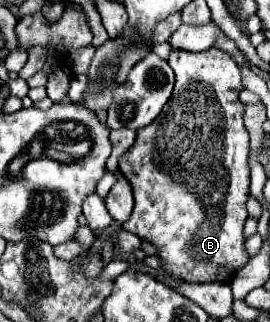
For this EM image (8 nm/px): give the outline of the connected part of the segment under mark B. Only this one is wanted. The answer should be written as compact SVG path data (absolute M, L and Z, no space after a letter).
M172 48L168 64L176 74L172 100L148 128L140 128L134 146L120 158L120 172L134 192L134 212L122 228L156 246L162 268L168 274L186 282L216 282L220 268L228 268L228 272L236 274L250 260L244 248L244 222L248 218L246 198L250 188L250 168L246 160L250 138L242 124L242 102L238 100L238 92L244 88L242 76L232 56L218 48L204 52Z

